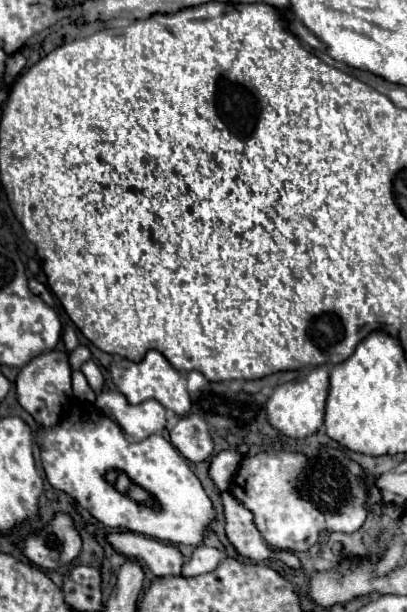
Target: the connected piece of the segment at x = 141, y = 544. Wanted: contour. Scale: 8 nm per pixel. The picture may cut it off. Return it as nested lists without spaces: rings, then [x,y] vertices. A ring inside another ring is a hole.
[[[106,533],[106,541],[112,545],[116,553],[142,561],[156,577],[178,575],[184,563],[180,551],[174,545],[162,543],[158,539],[148,539],[138,533]]]

